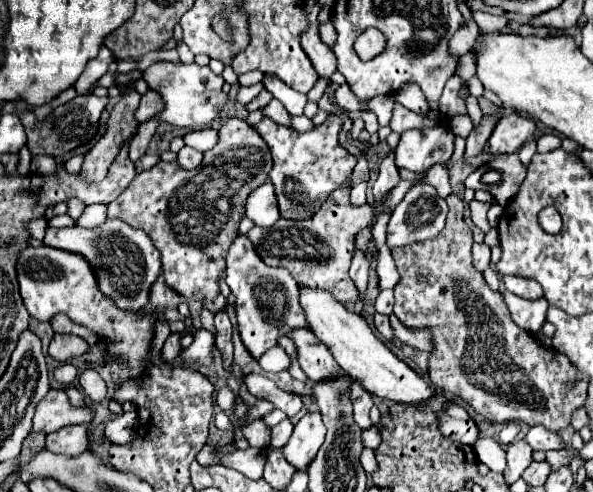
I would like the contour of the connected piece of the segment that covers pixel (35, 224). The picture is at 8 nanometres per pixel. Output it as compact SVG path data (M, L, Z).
M35 219L27 225L29 233L33 239L43 239L45 237L45 229L47 229L47 221L45 219Z

